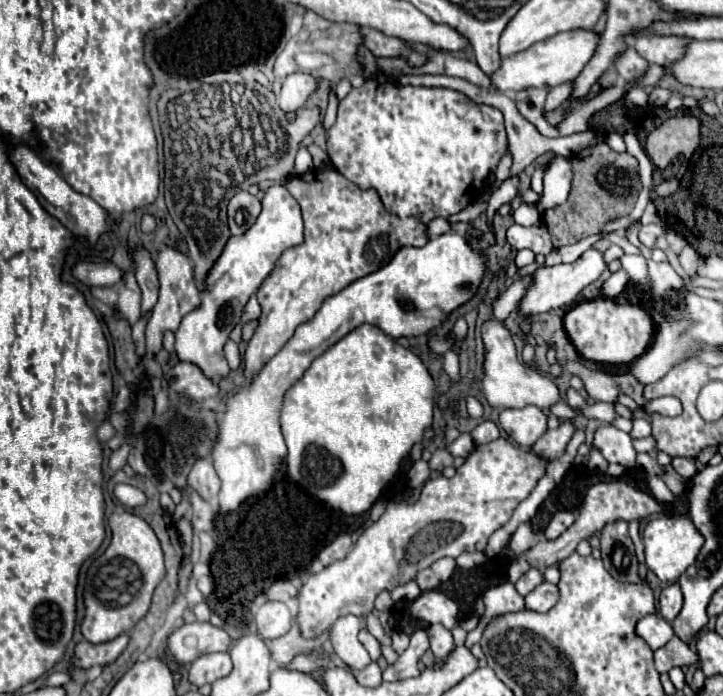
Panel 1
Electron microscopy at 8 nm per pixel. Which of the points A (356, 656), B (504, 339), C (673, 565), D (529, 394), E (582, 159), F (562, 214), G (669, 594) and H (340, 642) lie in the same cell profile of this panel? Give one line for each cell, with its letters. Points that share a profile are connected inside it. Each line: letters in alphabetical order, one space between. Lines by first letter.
A H
B D
C
E F
G

